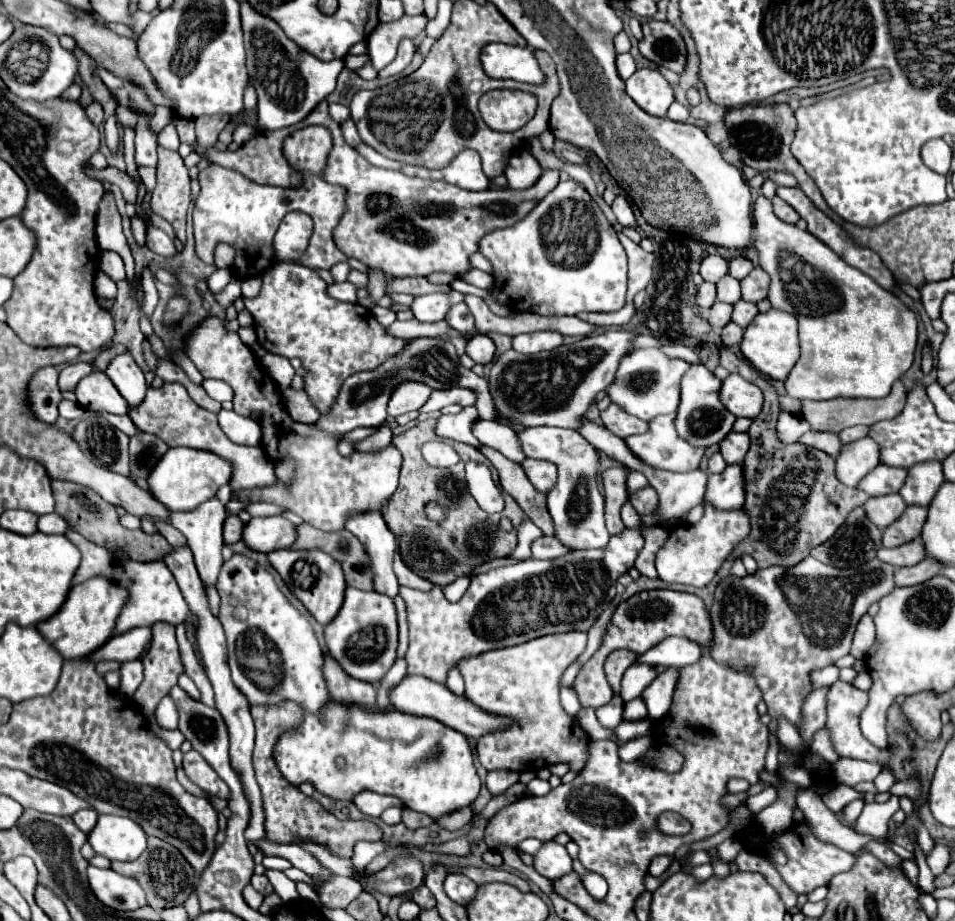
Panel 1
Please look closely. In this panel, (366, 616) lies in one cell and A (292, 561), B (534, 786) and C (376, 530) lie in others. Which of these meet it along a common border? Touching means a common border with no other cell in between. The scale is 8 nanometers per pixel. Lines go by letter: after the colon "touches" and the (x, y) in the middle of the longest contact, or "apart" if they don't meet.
A: touches (339, 609)
B: apart
C: touches (383, 594)

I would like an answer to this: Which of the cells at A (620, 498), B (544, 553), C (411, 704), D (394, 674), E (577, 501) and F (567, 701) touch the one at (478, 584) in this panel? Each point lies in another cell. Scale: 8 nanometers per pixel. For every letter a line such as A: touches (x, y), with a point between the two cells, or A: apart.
A: touches (618, 532)
B: touches (549, 559)
C: touches (426, 677)
D: touches (406, 664)
E: touches (586, 549)
F: apart

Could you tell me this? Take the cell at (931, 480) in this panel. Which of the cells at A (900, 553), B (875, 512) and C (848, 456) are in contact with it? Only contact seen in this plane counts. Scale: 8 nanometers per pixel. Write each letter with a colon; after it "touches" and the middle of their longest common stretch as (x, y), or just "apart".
A: apart
B: touches (902, 498)
C: apart

